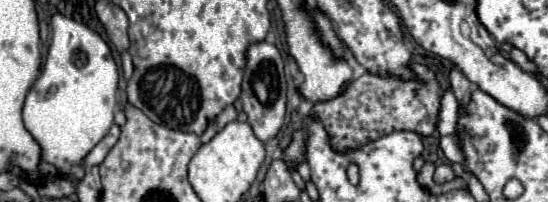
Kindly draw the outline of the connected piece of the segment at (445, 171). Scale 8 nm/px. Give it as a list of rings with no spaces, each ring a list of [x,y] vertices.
[[[440,164],[440,166],[436,168],[434,182],[438,182],[438,184],[444,184],[444,182],[450,182],[450,180],[454,180],[454,178],[456,178],[456,174],[452,172],[452,168],[450,168],[448,164]]]

